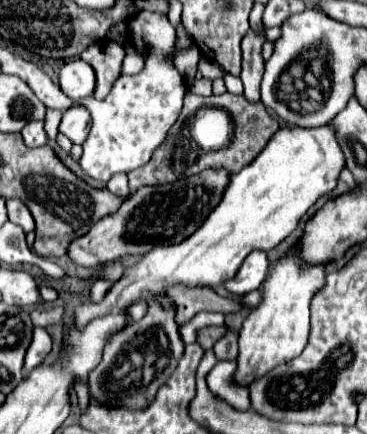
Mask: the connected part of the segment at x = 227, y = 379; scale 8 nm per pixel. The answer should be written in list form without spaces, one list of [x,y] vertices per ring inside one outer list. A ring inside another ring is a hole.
[[[220,361],[206,377],[208,387],[212,393],[216,393],[220,399],[228,401],[232,407],[246,411],[250,409],[250,397],[248,397],[248,387],[240,385],[234,381],[236,373],[236,363],[230,361]]]

